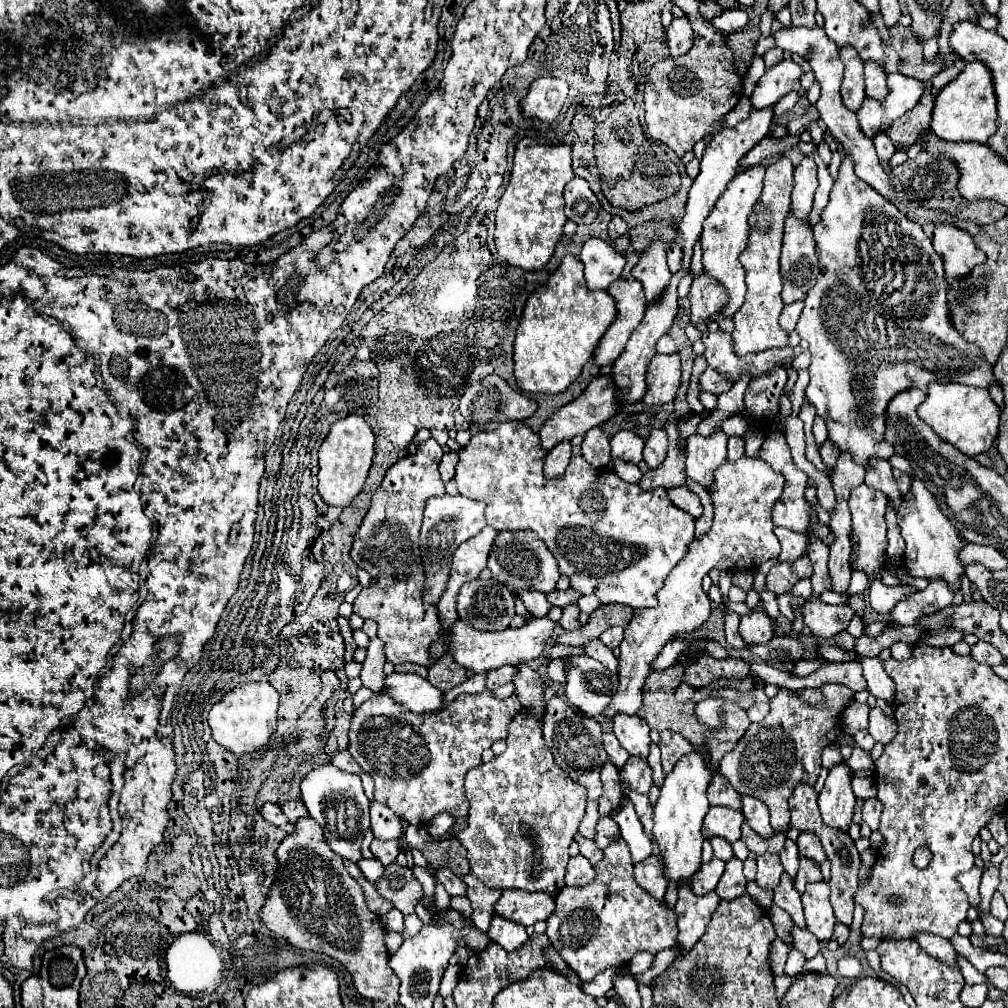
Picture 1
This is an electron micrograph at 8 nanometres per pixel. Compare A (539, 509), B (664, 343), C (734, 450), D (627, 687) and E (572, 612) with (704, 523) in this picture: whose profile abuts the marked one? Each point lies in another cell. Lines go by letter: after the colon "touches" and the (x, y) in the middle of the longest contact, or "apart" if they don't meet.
A: touches (694, 528)
B: apart
C: apart
D: touches (713, 517)
E: apart

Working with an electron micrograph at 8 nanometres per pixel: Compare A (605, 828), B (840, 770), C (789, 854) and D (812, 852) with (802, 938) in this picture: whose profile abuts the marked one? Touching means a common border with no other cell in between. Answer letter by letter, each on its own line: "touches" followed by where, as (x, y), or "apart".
A: apart
B: apart
C: apart
D: apart

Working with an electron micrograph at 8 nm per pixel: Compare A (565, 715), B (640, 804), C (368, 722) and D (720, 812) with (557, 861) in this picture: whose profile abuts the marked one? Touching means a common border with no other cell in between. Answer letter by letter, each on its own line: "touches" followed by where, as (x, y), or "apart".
A: touches (567, 772)
B: apart
C: touches (464, 789)
D: apart

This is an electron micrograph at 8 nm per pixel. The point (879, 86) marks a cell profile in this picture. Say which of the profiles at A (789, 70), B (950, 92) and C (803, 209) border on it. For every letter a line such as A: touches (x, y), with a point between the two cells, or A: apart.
A: apart
B: apart
C: apart

